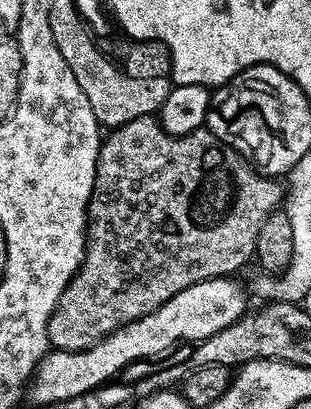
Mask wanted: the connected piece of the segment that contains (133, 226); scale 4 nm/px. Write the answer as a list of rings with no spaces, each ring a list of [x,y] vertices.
[[[142,116],[133,118],[133,122],[125,122],[119,128],[110,129],[105,139],[99,145],[97,170],[95,171],[95,185],[91,191],[91,201],[87,203],[87,248],[83,251],[83,265],[79,273],[69,282],[69,286],[61,294],[57,306],[49,320],[47,338],[50,347],[62,352],[83,352],[97,342],[101,342],[111,332],[117,331],[121,326],[157,310],[173,294],[181,294],[185,286],[193,286],[197,282],[214,280],[216,276],[230,277],[238,268],[243,268],[253,260],[256,255],[255,247],[258,244],[258,235],[261,226],[277,211],[279,204],[285,200],[285,188],[278,179],[264,176],[251,161],[247,160],[242,152],[236,152],[230,144],[224,144],[219,137],[214,136],[206,127],[193,130],[184,136],[170,136],[159,125],[155,116]]]

